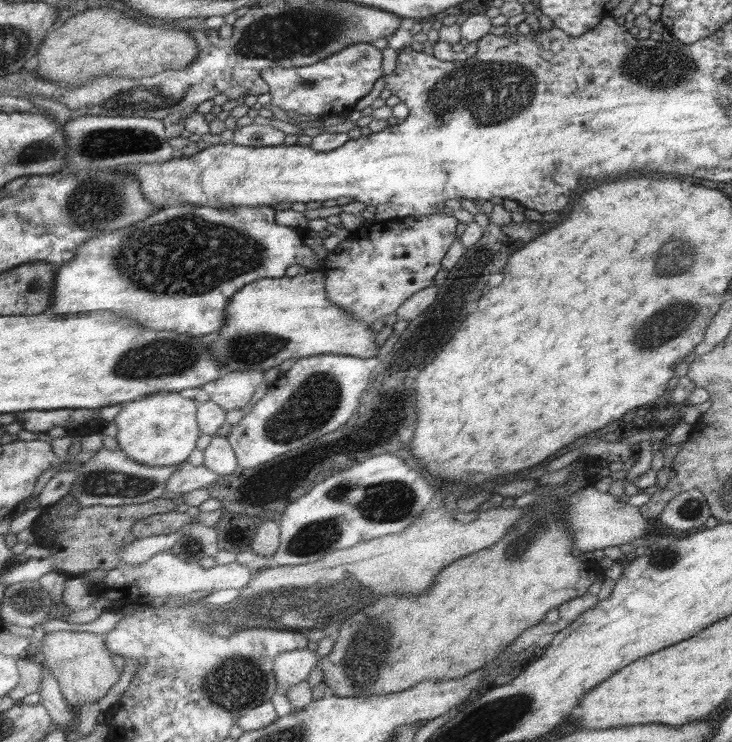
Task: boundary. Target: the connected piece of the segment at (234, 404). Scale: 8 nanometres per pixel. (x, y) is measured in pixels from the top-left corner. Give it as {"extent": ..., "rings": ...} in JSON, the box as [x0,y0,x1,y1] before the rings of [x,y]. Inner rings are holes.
{"extent":[209,370,263,411],"rings":[[[259,370],[224,374],[215,380],[209,400],[226,411],[239,409],[253,396],[253,392],[261,384],[262,378],[263,371]]]}

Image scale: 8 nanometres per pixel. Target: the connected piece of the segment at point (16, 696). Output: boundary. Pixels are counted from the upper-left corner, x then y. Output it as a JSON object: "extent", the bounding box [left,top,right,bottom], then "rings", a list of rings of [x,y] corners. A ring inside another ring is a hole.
{"extent":[6,654,44,701],"rings":[[[28,654],[16,658],[19,682],[6,696],[13,701],[22,700],[33,692],[37,692],[41,685],[44,665],[41,661],[31,658]]]}

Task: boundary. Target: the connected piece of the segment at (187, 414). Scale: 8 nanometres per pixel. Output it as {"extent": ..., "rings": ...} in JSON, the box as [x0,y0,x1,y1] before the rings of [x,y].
{"extent":[112,394,202,466],"rings":[[[152,394],[129,401],[112,420],[117,433],[118,449],[130,460],[147,466],[177,465],[183,463],[196,448],[202,433],[196,419],[197,403],[175,394]]]}

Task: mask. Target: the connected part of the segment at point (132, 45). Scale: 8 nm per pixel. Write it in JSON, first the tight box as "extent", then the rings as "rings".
{"extent":[36,10,198,86],"rings":[[[85,10],[57,30],[47,34],[37,48],[36,76],[57,86],[81,86],[96,76],[139,78],[165,70],[185,68],[196,58],[198,50],[188,30],[170,29],[133,21],[131,14],[113,10]]]}

